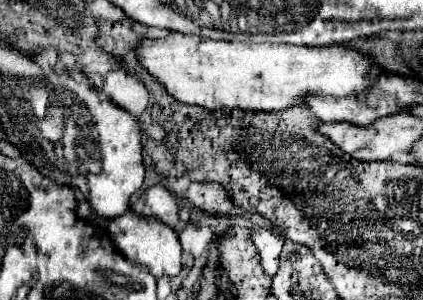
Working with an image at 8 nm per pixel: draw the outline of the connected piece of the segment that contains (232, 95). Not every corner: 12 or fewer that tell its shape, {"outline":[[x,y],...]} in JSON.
{"outline":[[143,38],[183,104],[285,110],[363,94],[381,72],[343,46]]}

